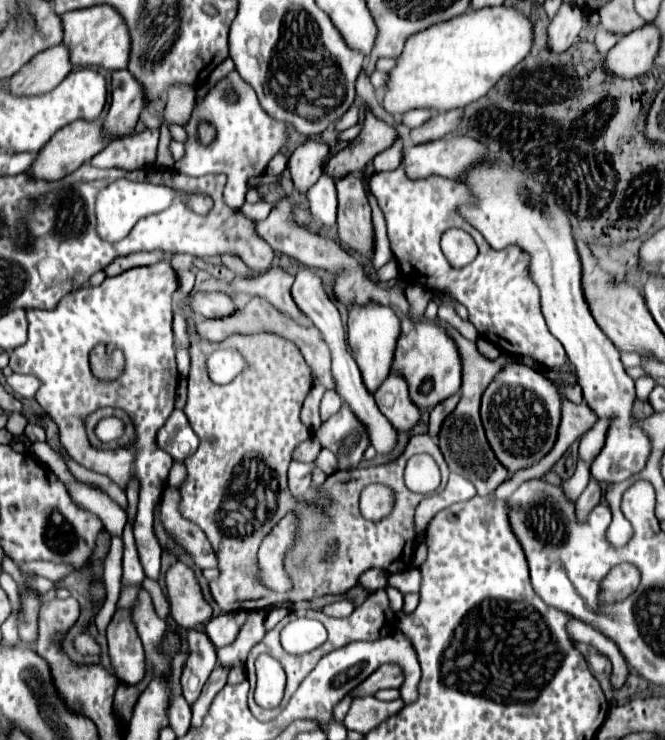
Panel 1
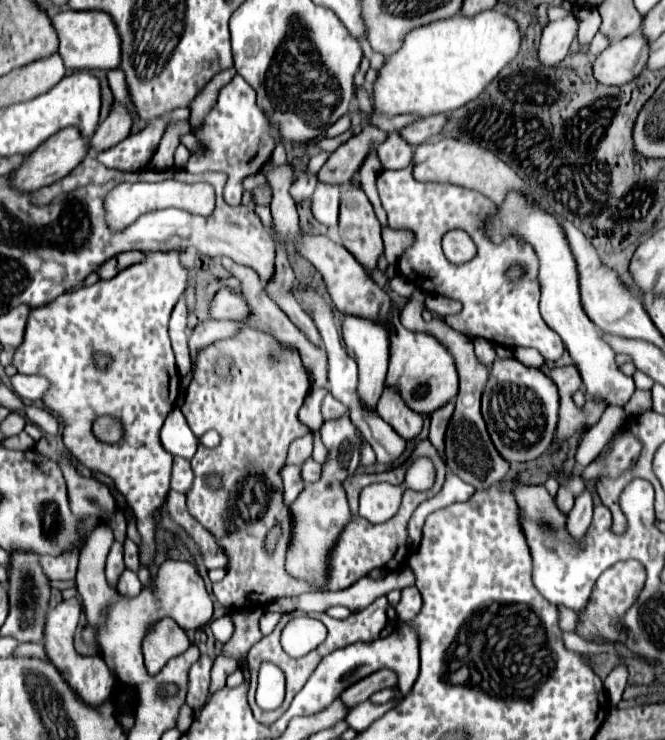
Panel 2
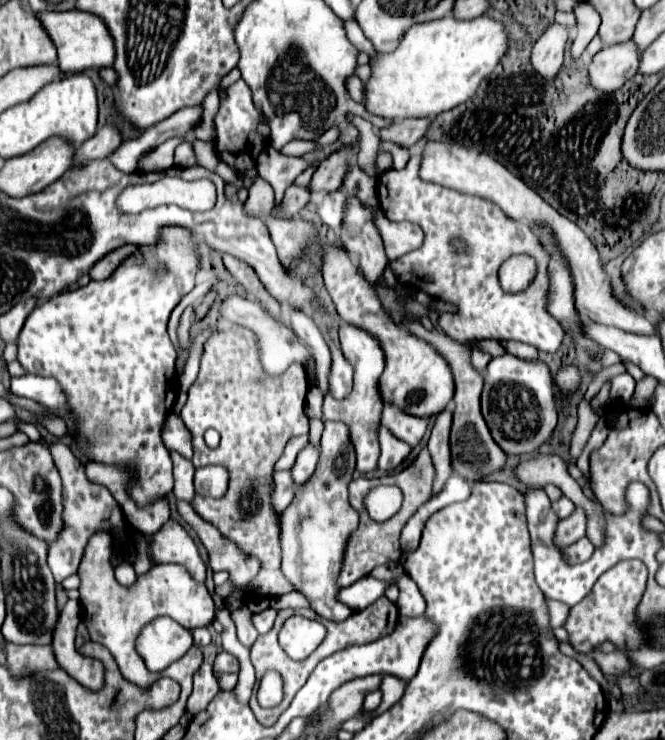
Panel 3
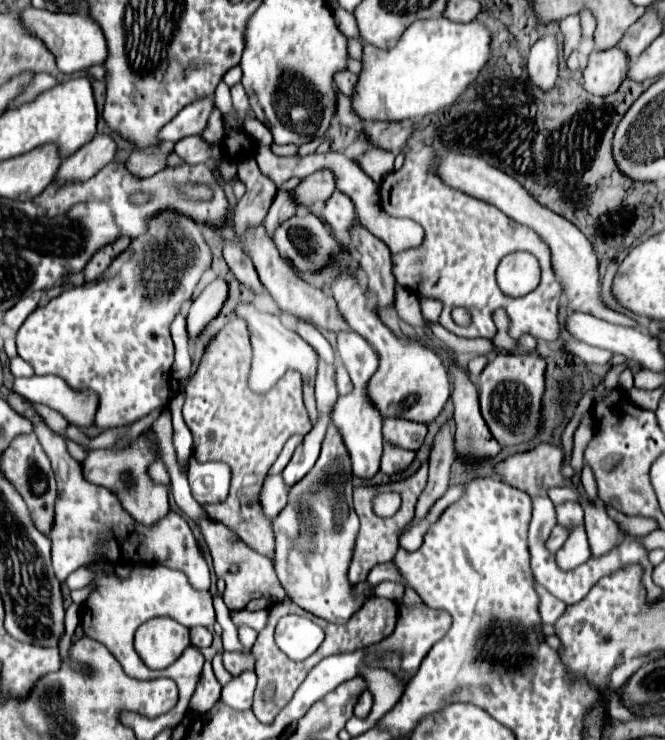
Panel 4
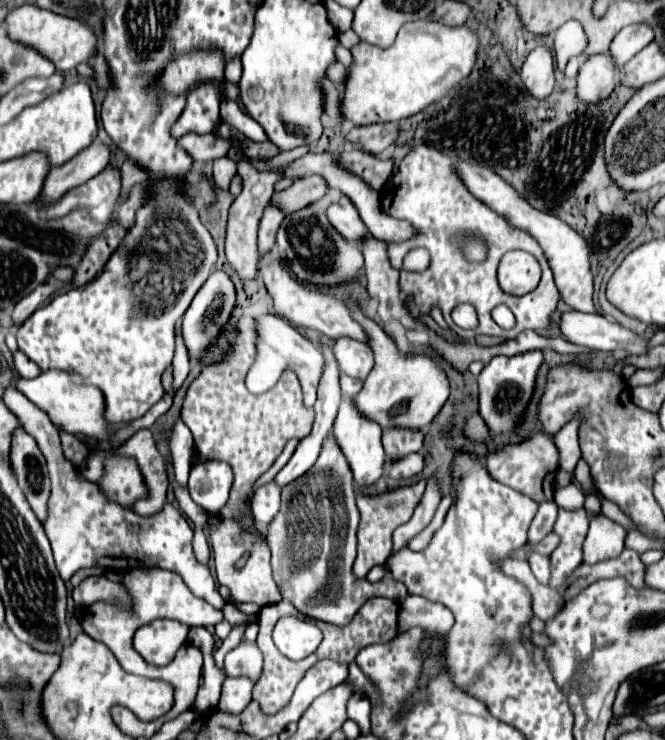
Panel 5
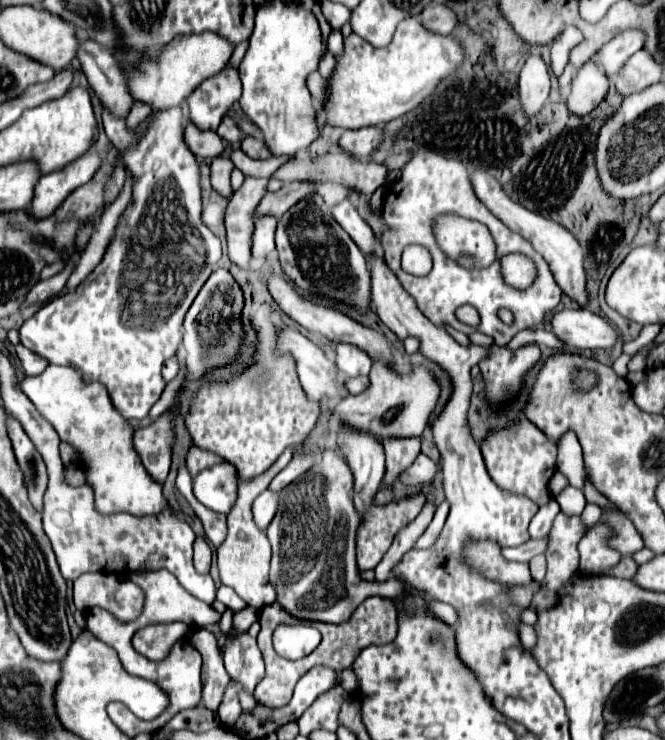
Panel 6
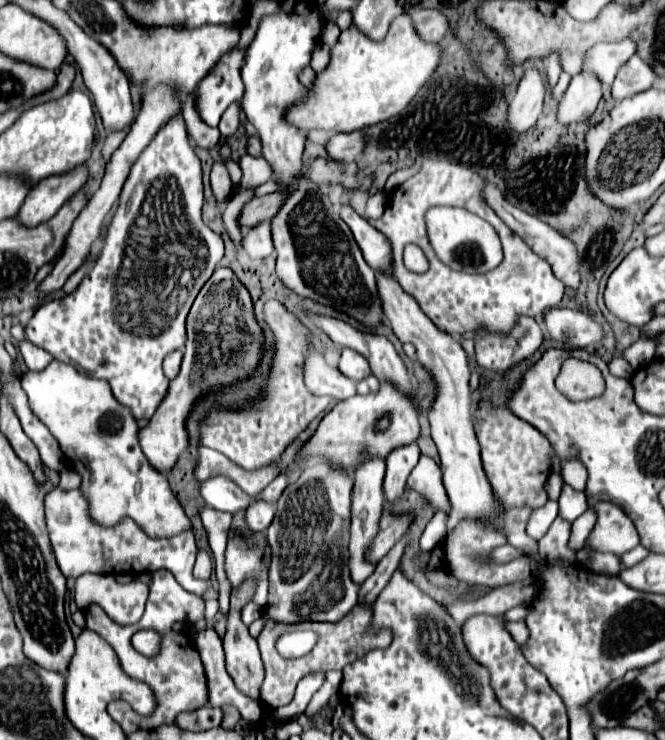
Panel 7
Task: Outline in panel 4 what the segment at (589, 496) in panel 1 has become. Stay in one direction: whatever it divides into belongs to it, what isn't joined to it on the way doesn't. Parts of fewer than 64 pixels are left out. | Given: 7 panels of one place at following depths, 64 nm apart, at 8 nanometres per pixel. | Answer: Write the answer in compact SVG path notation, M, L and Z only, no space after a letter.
M556 526L550 534L550 538L546 540L546 550L550 552L556 552L558 548L562 548L562 544L566 542L568 538L568 528L562 528L562 526Z

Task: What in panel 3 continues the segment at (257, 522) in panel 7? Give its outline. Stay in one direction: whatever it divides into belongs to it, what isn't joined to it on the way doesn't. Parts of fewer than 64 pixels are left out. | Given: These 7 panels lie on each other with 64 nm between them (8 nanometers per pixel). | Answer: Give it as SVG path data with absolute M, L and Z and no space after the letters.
M288 470L274 472L274 476L272 476L272 508L274 508L274 512L282 512L292 502L292 494L294 494L294 482L292 482Z

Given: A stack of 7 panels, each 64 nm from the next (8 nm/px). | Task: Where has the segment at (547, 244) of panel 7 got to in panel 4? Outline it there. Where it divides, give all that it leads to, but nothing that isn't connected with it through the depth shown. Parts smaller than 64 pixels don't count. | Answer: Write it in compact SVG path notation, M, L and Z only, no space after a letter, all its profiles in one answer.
M446 154L446 156L440 158L438 174L452 188L462 190L462 192L466 192L466 194L470 194L470 196L474 196L478 200L484 200L484 202L496 206L498 210L502 210L514 222L526 224L528 228L532 228L534 232L538 232L538 236L542 238L542 242L546 242L548 248L550 248L554 274L558 278L560 286L562 286L564 302L568 304L568 308L572 312L586 312L586 314L592 314L596 318L608 320L612 324L636 326L636 322L632 318L628 318L624 314L618 314L614 310L608 310L600 302L598 260L596 260L596 254L592 250L592 244L588 242L588 238L574 224L570 224L566 218L558 216L556 212L550 212L548 208L540 206L514 178L510 178L502 170L490 166L484 158L466 156L466 154Z

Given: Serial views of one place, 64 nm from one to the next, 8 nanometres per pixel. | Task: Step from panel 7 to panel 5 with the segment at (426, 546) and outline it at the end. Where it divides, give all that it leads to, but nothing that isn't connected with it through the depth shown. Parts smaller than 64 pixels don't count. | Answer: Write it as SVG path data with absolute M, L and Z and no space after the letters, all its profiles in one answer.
M444 496L442 502L440 502L440 506L438 506L438 510L436 510L436 514L434 514L434 518L432 518L432 522L430 522L430 524L428 524L416 538L410 540L410 544L408 544L410 550L422 550L422 548L426 548L426 544L430 544L434 532L442 526L444 516L446 516L450 504L452 504L452 498L450 498L450 496Z

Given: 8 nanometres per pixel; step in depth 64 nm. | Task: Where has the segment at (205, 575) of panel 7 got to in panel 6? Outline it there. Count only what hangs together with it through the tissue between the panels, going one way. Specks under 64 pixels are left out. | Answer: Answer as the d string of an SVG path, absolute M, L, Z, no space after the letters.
M198 538L194 542L194 568L202 574L210 572L210 560L212 560L212 550L204 538Z

